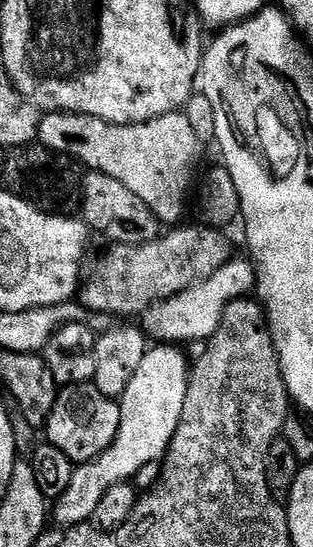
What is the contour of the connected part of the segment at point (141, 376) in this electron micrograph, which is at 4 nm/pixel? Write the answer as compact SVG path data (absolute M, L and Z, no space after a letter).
M159 344L148 349L145 360L137 367L137 373L133 380L129 380L129 388L125 388L122 399L119 402L121 408L121 428L117 432L117 440L100 458L92 462L76 465L73 472L73 480L69 480L69 488L60 498L53 502L53 522L56 527L81 526L90 523L97 512L97 503L113 484L120 480L134 479L141 472L141 468L155 466L171 448L171 441L177 432L177 424L181 420L181 408L185 404L185 392L187 391L187 375L189 373L189 358L182 354L182 349L171 344Z

